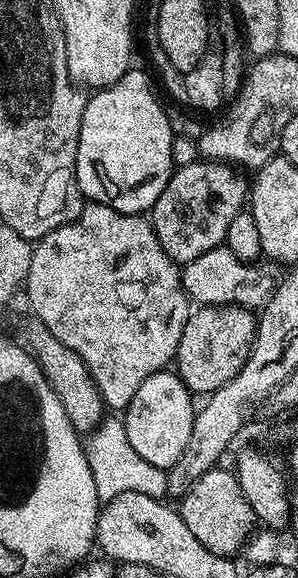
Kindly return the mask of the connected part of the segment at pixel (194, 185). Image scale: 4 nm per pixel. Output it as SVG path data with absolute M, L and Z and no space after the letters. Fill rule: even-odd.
M192 163L191 165L176 168L149 212L149 220L159 237L159 245L163 246L163 251L167 253L167 257L171 257L174 263L178 265L195 261L195 257L207 253L211 247L218 246L219 232L223 227L221 202L224 201L225 195L237 195L241 190L244 192L247 187L246 180L245 183L241 180L242 172L232 166L209 165L206 167L209 167L206 171L197 171L199 169L198 164ZM189 211L193 211L195 216L193 223L189 223Z

